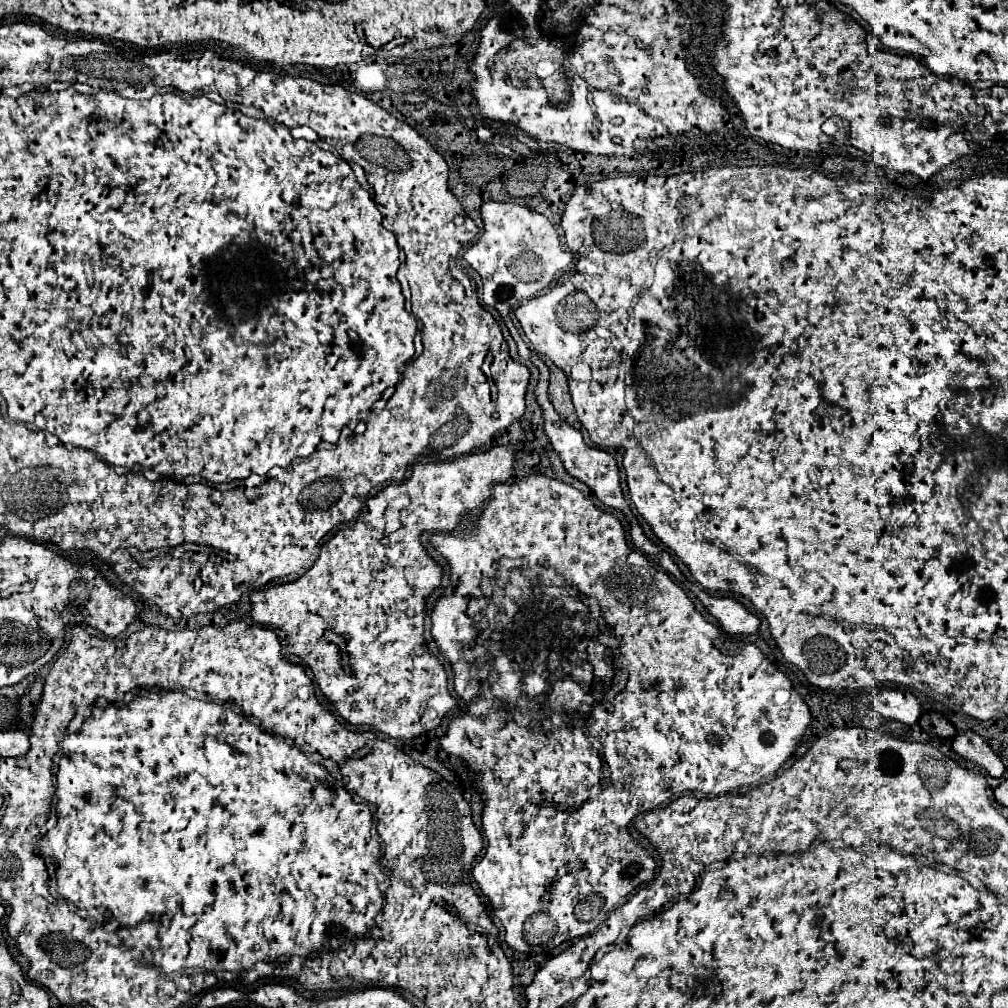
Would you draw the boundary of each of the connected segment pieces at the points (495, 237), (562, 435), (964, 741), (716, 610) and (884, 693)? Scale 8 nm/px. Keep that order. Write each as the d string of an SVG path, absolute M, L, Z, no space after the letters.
M485 201L479 211L483 221L483 233L477 243L465 251L463 259L481 275L483 301L485 305L497 309L499 315L505 319L505 325L517 343L519 357L535 361L535 355L515 329L509 311L523 299L531 299L535 293L545 289L561 269L567 269L567 265L573 261L573 255L561 247L559 233L553 223L537 211L531 211L517 203L497 201Z
M539 359L539 365L537 365L537 367L539 367L539 373L541 373L541 375L539 375L539 383L537 383L537 389L535 389L535 399L537 399L539 407L543 409L543 419L545 419L545 425L543 425L543 427L545 427L545 435L549 437L553 449L559 453L559 459L561 459L565 471L567 471L571 477L583 481L583 483L593 491L593 495L595 495L601 503L605 503L605 505L609 505L609 507L615 507L615 509L623 511L623 513L627 515L627 519L629 519L629 525L631 525L629 531L631 531L631 539L633 539L635 547L641 549L641 551L645 551L645 553L647 553L649 557L653 557L655 561L659 561L663 553L659 553L659 549L645 537L641 525L637 523L637 519L633 519L633 513L631 513L631 509L629 509L629 503L627 503L625 497L623 497L621 481L619 481L619 469L617 469L615 457L609 455L609 453L605 453L605 451L599 449L599 447L589 447L589 445L583 441L583 435L581 435L577 429L573 429L571 425L567 425L565 421L561 421L561 417L559 417L557 411L553 409L553 405L551 405L551 401L549 401L549 395L547 395L549 369L547 369L547 365L545 365L541 359Z
M965 731L965 733L957 733L953 737L953 751L959 753L963 759L967 761L975 761L977 765L981 765L991 777L1001 777L1003 775L1003 763L1001 759L995 755L995 751L991 749L991 745L979 737L973 731Z
M711 597L707 609L719 621L719 625L723 625L723 631L727 633L749 635L757 633L759 629L759 617L749 613L733 597Z
M881 689L873 697L873 705L885 719L895 719L905 725L913 725L921 715L919 699L909 691Z

